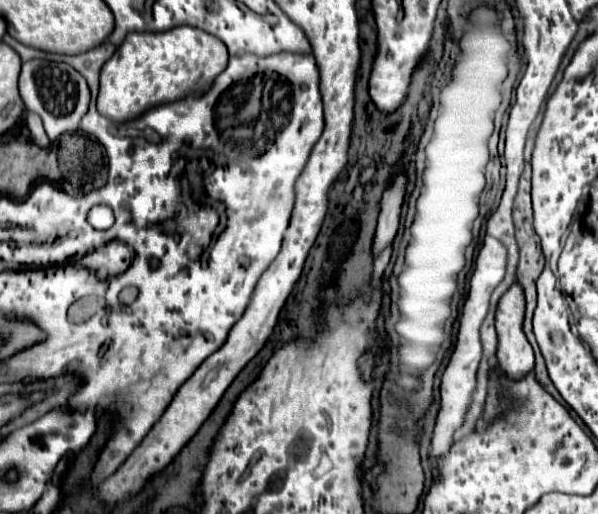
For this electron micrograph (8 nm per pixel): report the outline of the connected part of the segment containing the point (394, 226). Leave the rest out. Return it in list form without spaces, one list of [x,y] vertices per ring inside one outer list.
[[[398,173],[392,181],[392,187],[384,191],[382,197],[382,209],[378,217],[378,227],[374,233],[372,241],[372,255],[376,257],[380,251],[384,251],[396,237],[398,231],[398,221],[400,221],[400,207],[404,199],[404,189],[406,189],[406,177]]]

